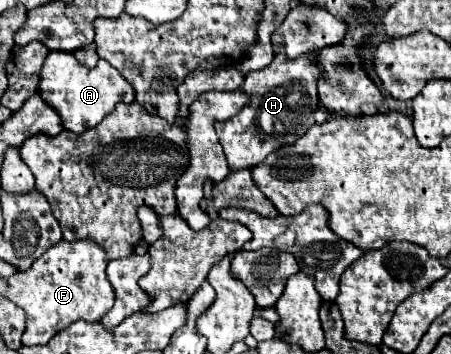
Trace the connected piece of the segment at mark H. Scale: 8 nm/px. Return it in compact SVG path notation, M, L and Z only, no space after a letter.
M285 50L277 52L267 68L247 74L243 90L249 94L251 102L235 118L215 126L233 172L263 162L267 154L279 150L281 146L293 144L315 124L319 78L321 70L317 68L317 52L305 52L291 60Z

